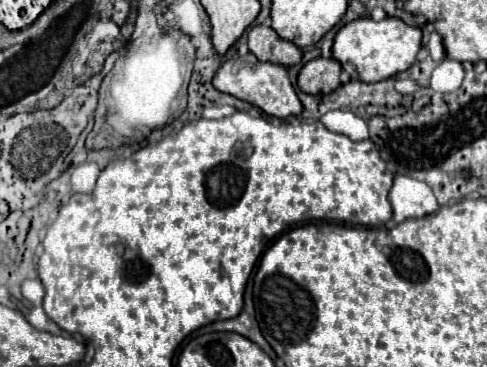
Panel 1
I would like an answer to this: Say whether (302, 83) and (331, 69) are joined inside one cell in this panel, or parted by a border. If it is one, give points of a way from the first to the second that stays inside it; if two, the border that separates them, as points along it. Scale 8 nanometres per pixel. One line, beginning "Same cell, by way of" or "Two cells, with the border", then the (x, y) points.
Same cell, by way of (304, 80), (322, 63)

